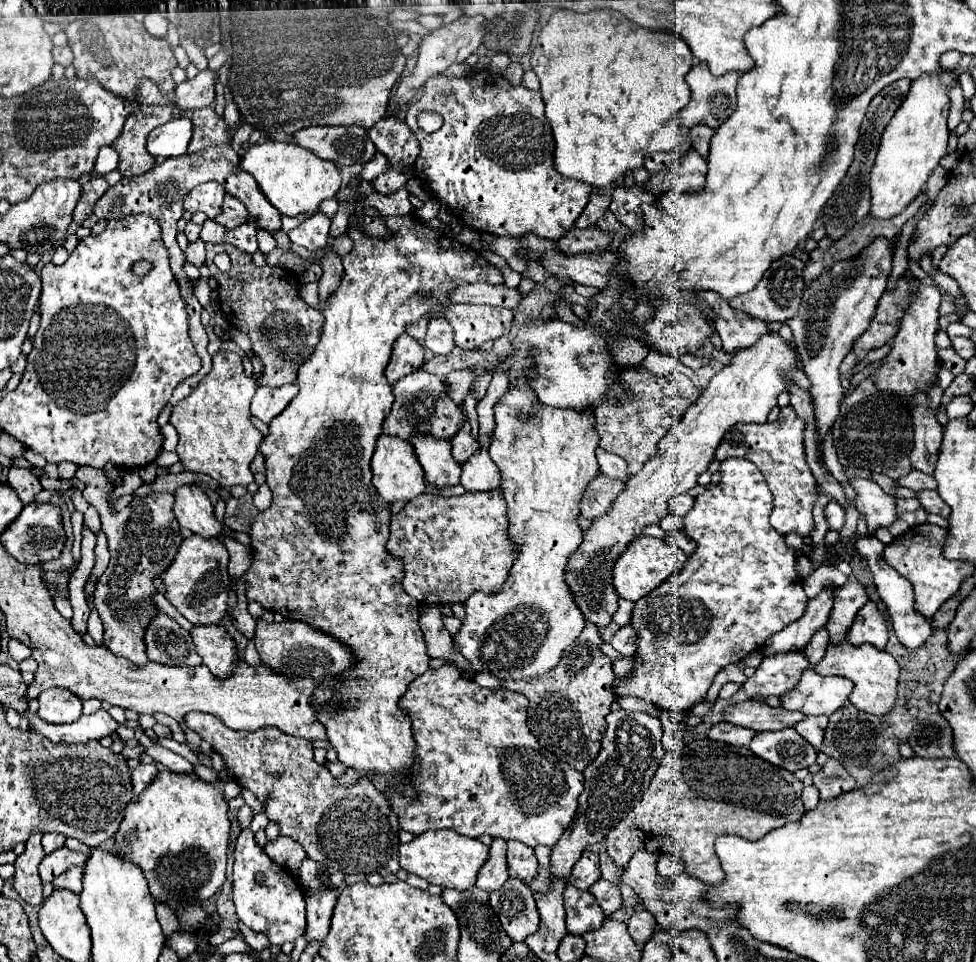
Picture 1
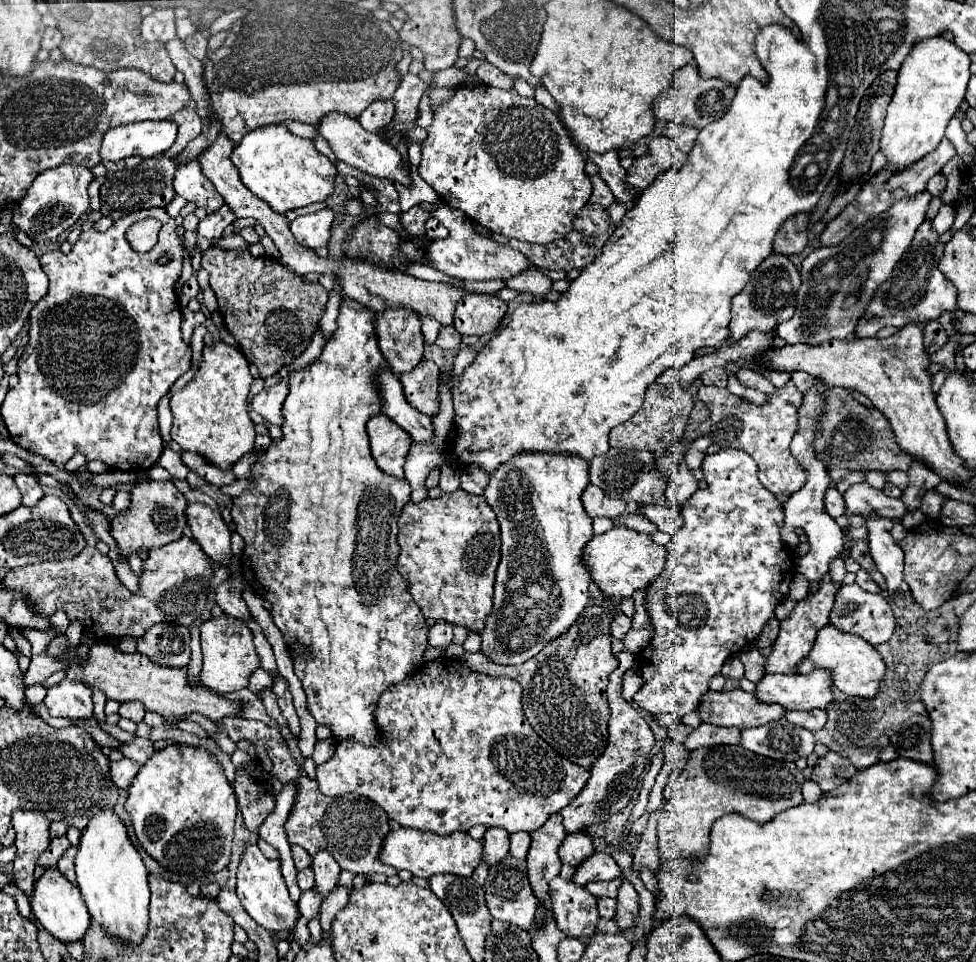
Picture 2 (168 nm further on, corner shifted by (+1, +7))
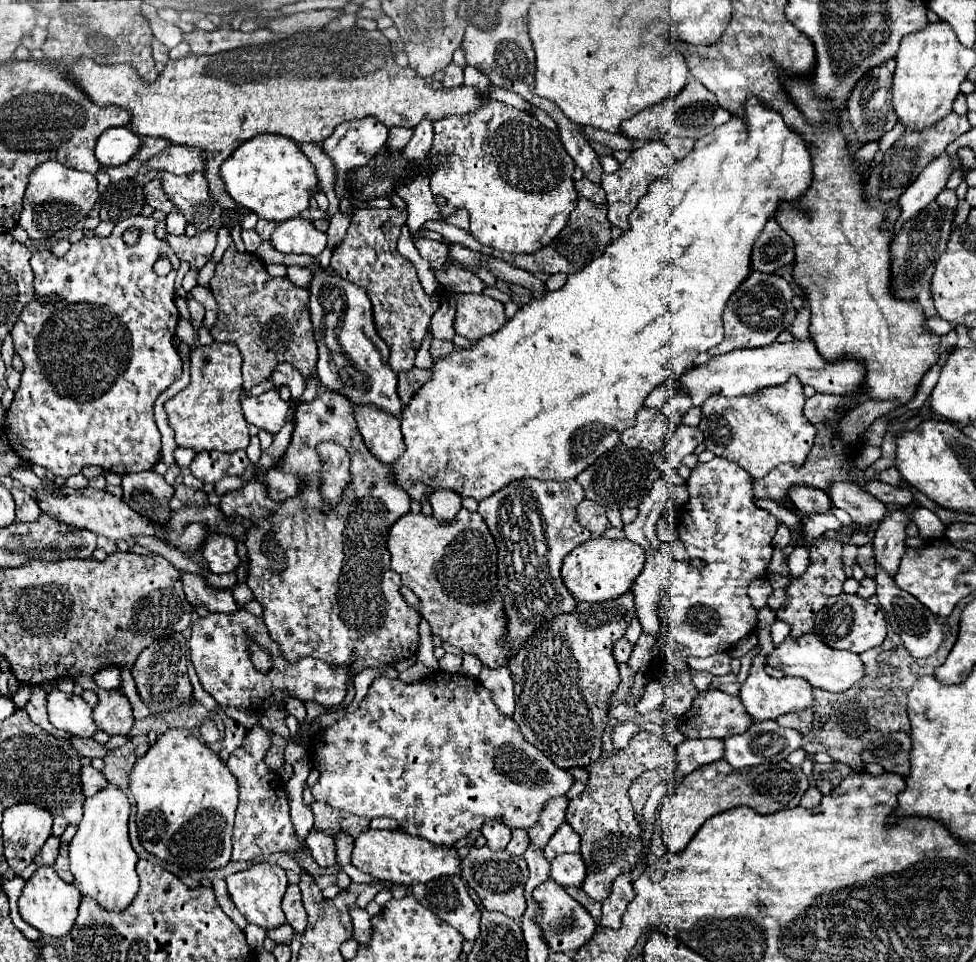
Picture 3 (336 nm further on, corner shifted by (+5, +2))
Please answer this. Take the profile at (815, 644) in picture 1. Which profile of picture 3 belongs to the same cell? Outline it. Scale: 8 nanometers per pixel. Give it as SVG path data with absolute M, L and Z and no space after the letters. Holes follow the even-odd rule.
M852 543L844 545L844 571L848 573L848 577L852 575L852 563L856 561L856 551L858 551L858 545L852 545Z

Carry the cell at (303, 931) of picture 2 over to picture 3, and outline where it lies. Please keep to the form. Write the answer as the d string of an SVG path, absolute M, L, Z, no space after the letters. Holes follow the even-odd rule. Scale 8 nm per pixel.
M288 885L288 891L282 901L282 909L286 915L286 921L294 927L296 933L302 933L306 927L306 911L302 905L302 895L298 885Z

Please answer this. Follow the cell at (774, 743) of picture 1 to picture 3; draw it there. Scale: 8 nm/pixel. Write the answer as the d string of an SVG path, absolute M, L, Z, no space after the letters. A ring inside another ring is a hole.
M776 721L752 723L746 733L724 739L724 759L736 767L778 763L800 747L800 733L780 727Z

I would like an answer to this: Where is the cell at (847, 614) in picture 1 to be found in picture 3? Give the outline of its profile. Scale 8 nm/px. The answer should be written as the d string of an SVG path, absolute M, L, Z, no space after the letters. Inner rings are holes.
M864 577L864 579L860 581L858 595L860 595L860 597L864 597L864 599L870 599L874 593L876 593L876 581L874 581L874 579L870 579L870 577Z

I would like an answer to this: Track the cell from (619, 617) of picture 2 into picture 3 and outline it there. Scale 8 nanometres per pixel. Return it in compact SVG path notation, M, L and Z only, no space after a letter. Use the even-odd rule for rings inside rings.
M620 639L614 643L614 659L616 663L628 663L632 653L632 645L628 643L628 639Z

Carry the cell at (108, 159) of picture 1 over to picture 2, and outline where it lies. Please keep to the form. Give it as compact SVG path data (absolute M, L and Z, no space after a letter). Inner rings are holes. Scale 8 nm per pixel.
M146 120L116 126L102 138L102 160L120 162L126 156L152 158L164 154L176 142L178 126L172 120Z

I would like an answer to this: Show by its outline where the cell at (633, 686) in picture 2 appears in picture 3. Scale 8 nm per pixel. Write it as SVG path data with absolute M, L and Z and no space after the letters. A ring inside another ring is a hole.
M650 681L646 685L646 689L644 689L642 699L636 705L638 713L650 713L650 711L658 709L662 705L662 701L664 701L664 695L666 695L666 685L662 685L658 681Z

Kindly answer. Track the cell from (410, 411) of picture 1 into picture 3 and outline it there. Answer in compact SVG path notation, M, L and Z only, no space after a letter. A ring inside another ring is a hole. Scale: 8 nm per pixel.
M412 367L410 371L398 373L398 395L402 403L410 403L412 395L430 379L428 369L416 369Z

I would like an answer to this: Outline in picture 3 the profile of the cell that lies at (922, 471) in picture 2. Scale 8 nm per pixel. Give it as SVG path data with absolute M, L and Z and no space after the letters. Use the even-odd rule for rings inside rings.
M908 505L904 507L904 511L894 511L890 513L884 521L878 523L878 529L876 529L876 535L874 535L874 557L876 557L876 563L886 571L890 573L890 577L896 575L898 571L898 563L906 551L906 545L904 545L904 539L906 539L906 523L910 521L908 519L908 513L914 509L916 505Z

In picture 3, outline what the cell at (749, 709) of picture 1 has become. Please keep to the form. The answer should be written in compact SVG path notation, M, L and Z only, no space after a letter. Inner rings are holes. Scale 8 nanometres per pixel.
M708 689L708 691L698 693L698 697L694 699L692 707L684 715L680 715L680 717L664 715L664 731L666 733L680 731L686 739L708 739L708 737L712 737L712 739L726 739L730 735L738 735L738 733L746 731L750 725L752 725L752 719L744 711L742 701L738 697L722 693L718 689Z

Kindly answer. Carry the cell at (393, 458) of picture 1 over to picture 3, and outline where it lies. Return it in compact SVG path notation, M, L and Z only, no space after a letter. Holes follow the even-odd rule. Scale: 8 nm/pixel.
M356 407L354 413L368 451L384 465L392 465L404 453L400 419L378 407Z

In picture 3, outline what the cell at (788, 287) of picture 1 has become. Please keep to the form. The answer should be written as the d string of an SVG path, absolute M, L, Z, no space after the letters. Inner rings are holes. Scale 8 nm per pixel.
M752 271L750 277L730 295L722 325L724 325L724 341L712 349L708 355L724 355L734 349L748 349L748 347L766 347L776 341L776 337L790 327L794 321L794 307L792 307L794 291L780 275L768 275L760 271Z

